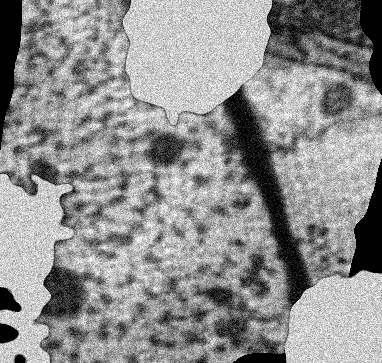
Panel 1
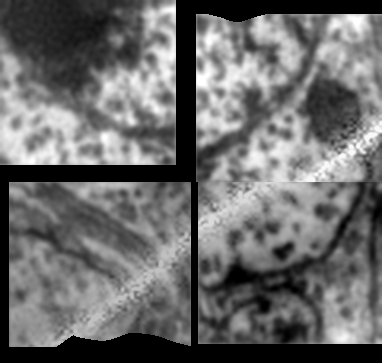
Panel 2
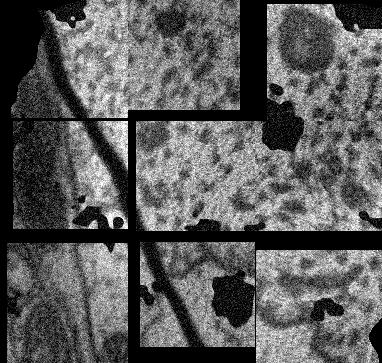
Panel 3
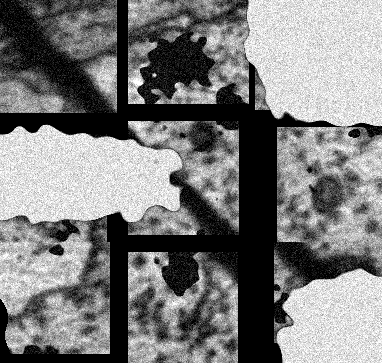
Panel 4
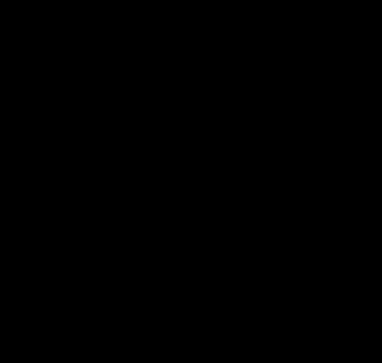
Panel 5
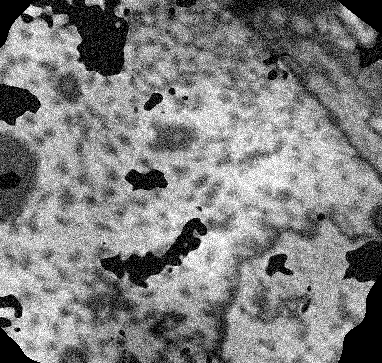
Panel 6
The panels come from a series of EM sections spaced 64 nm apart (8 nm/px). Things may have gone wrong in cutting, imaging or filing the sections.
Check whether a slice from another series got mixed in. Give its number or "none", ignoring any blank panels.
2

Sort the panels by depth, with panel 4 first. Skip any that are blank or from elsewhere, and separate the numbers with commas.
4, 6, 3, 1

